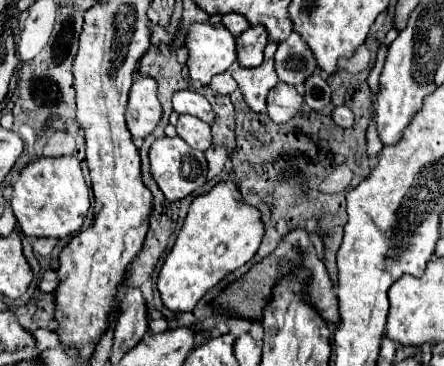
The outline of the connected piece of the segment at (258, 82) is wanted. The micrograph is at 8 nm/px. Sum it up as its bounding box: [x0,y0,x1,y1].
[232,59,278,113]

